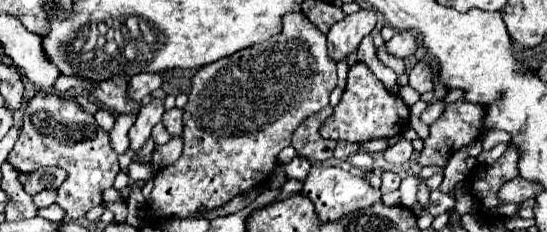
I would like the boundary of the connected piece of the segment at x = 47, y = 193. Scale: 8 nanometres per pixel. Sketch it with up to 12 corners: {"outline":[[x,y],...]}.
{"outline":[[55,190],[35,194],[37,208],[47,208],[55,202]]}

